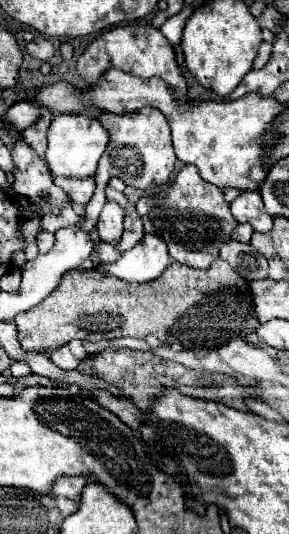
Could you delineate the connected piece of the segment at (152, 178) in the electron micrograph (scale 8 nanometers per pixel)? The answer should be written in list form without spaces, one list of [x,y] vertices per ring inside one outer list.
[[[142,108],[140,112],[134,112],[128,116],[116,116],[116,114],[104,112],[100,116],[100,122],[104,122],[104,128],[108,128],[108,132],[110,132],[110,144],[108,144],[104,156],[100,158],[98,172],[94,176],[96,192],[86,206],[86,218],[84,221],[80,221],[80,218],[75,218],[75,212],[72,211],[71,205],[64,206],[60,215],[47,214],[41,218],[40,228],[42,231],[54,233],[60,228],[80,225],[83,230],[90,232],[98,224],[98,214],[102,212],[102,206],[106,202],[104,188],[112,176],[118,176],[126,186],[132,186],[138,190],[146,190],[154,184],[160,186],[170,180],[170,174],[176,164],[176,154],[172,148],[170,126],[162,112],[156,112],[156,108]]]

